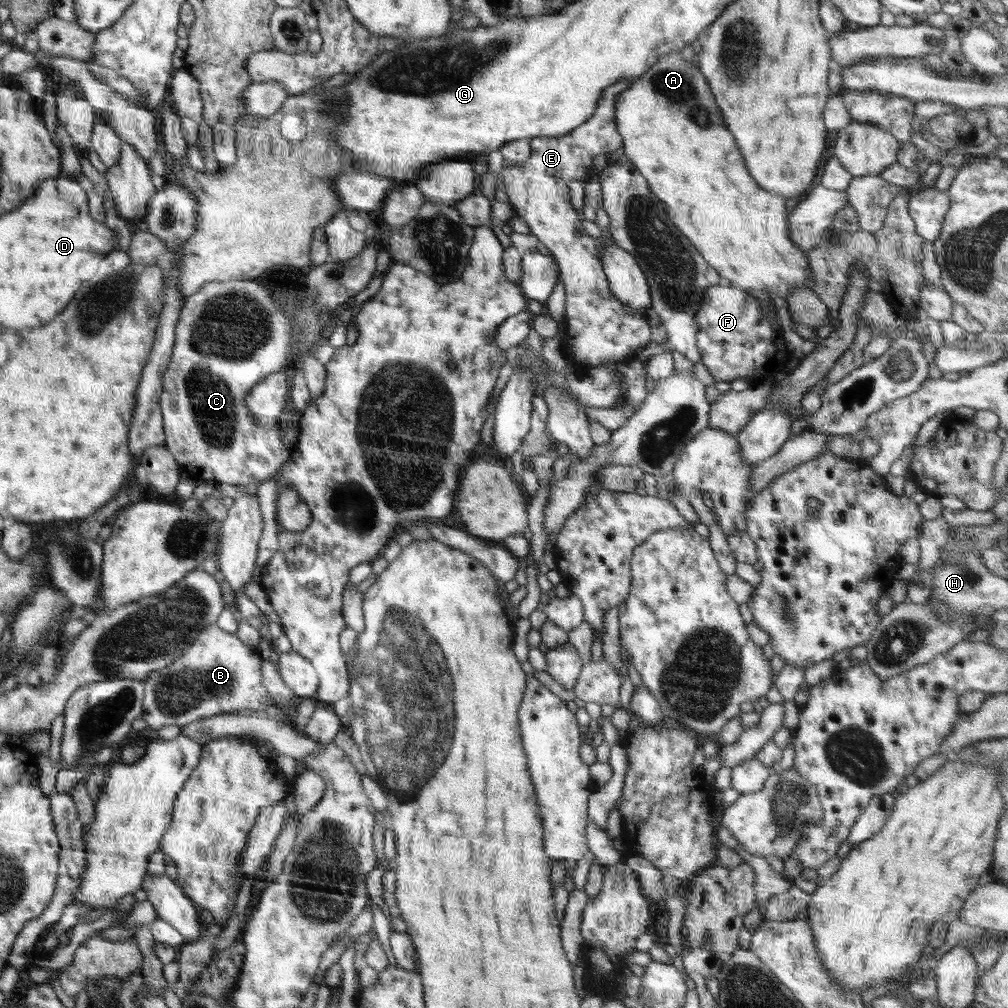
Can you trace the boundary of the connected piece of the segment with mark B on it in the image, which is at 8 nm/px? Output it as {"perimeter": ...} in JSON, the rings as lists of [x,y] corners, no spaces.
{"perimeter":[[[216,622],[204,627],[190,646],[165,669],[155,671],[146,677],[144,683],[144,696],[142,715],[147,726],[152,730],[160,730],[164,726],[176,724],[187,725],[202,717],[210,717],[223,713],[256,713],[262,712],[266,707],[270,709],[276,704],[263,685],[261,673],[262,658],[255,647],[244,644],[234,633],[226,632]]]}

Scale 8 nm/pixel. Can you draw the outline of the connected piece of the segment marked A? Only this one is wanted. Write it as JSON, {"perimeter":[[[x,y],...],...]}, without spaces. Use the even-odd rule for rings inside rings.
{"perimeter":[[[679,51],[662,55],[616,99],[615,123],[622,136],[623,154],[647,180],[652,194],[667,206],[669,219],[723,281],[748,292],[774,292],[785,299],[791,288],[807,286],[808,276],[813,276],[808,252],[797,248],[789,237],[786,198],[764,190],[750,176],[699,67],[684,61]]]}

